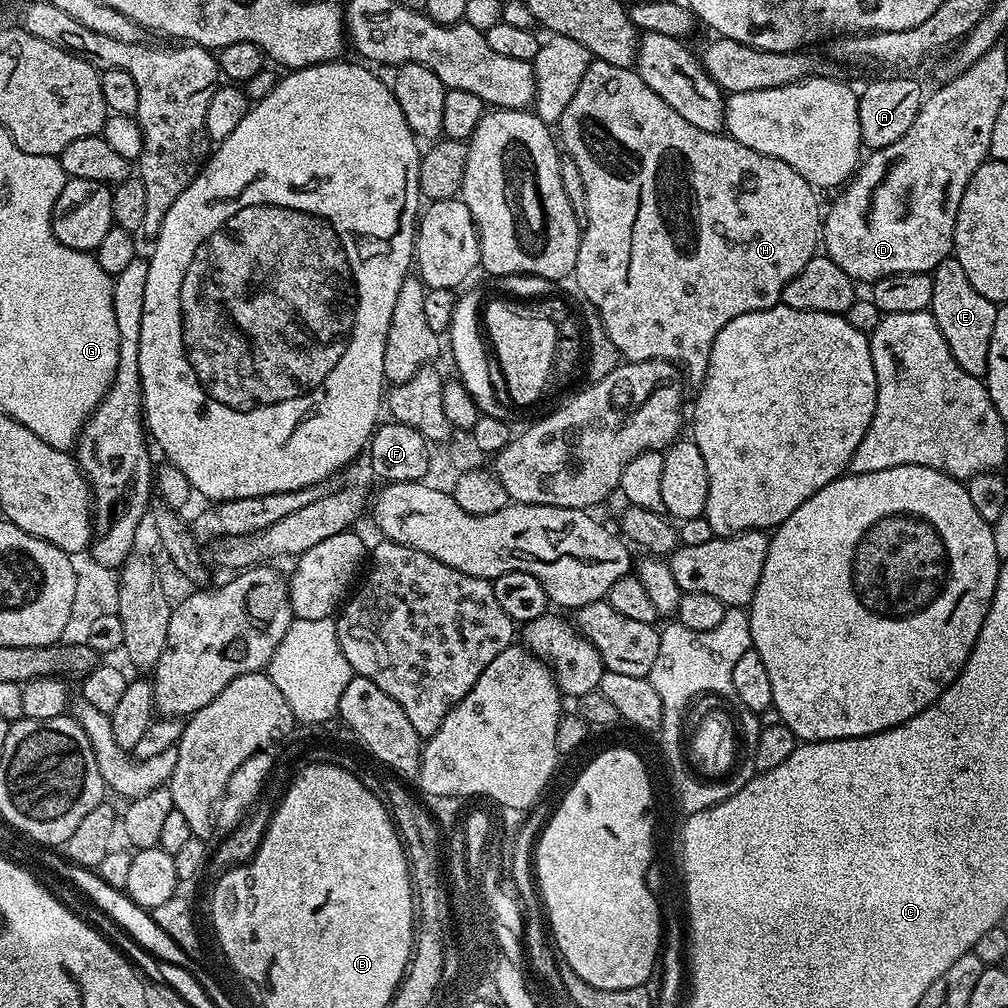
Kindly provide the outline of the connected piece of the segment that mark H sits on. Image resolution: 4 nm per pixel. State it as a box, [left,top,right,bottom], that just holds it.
[558,59,822,381]

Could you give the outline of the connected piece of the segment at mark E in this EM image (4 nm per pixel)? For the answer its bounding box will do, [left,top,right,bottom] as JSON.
[930,258,997,377]

